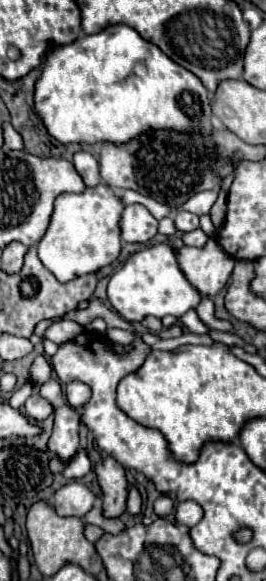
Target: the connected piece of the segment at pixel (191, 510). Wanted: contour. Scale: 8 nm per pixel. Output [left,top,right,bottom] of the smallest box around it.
[175,500,203,528]

